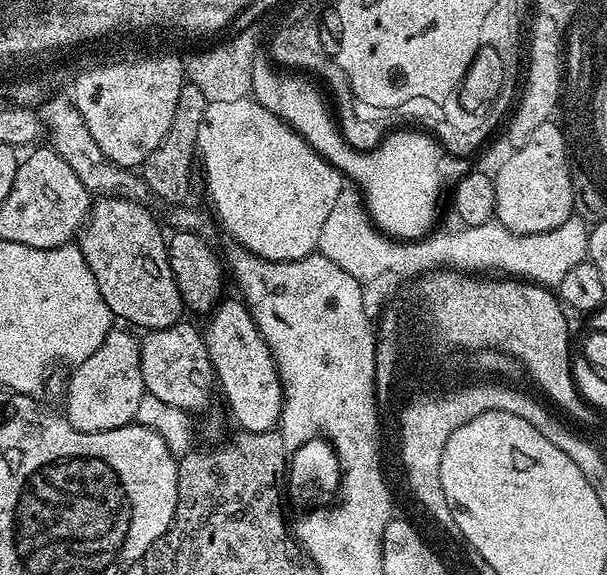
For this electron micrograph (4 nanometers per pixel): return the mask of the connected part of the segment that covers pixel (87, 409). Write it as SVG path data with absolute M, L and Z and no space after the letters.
M109 331L106 341L102 341L102 345L94 349L86 361L71 368L66 414L74 429L82 433L98 433L129 426L135 420L138 405L146 392L140 368L141 340L135 339L131 335L133 332L128 331Z

